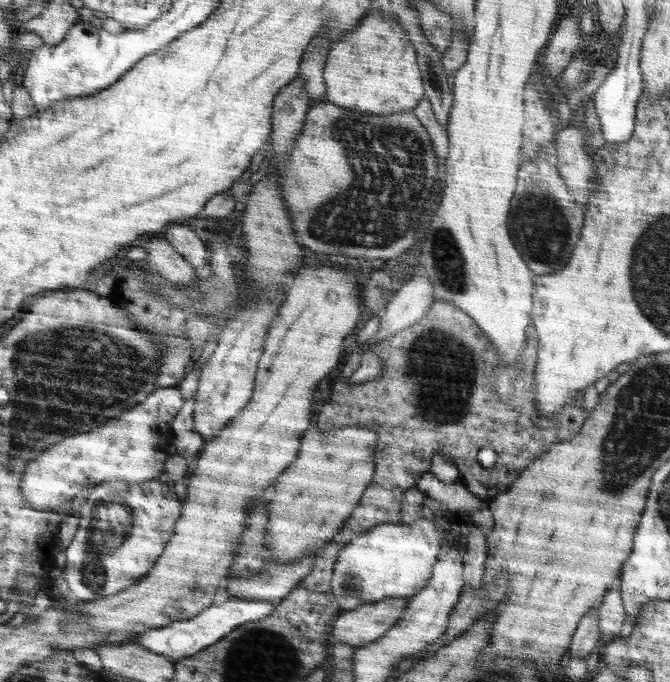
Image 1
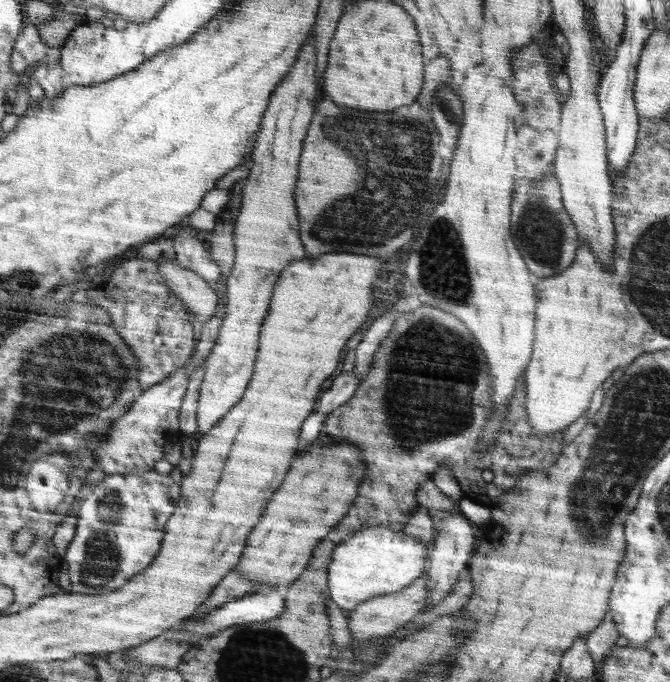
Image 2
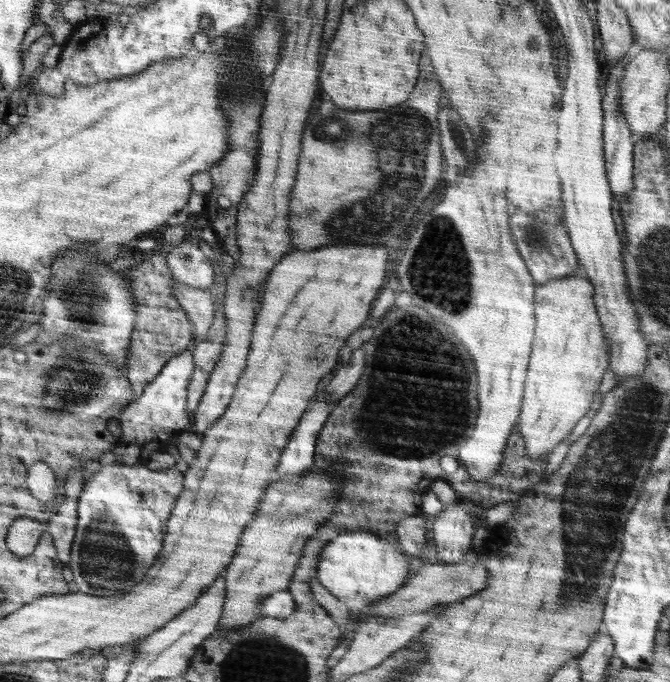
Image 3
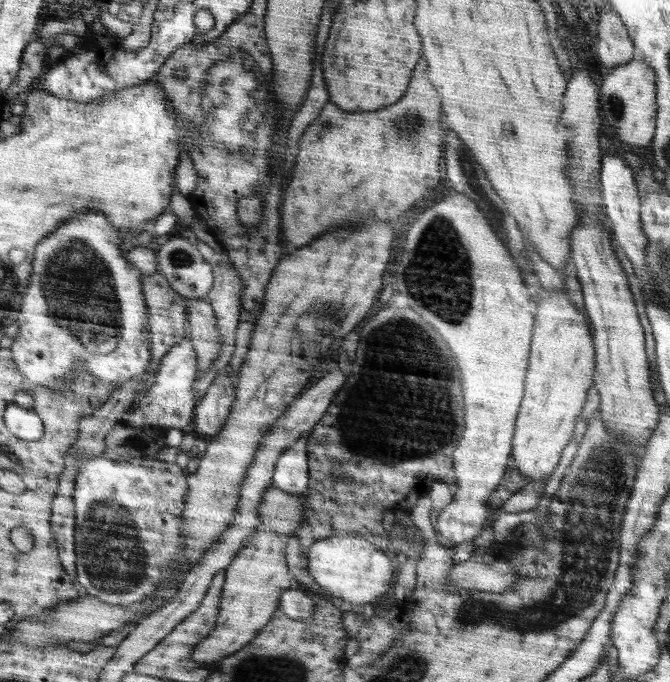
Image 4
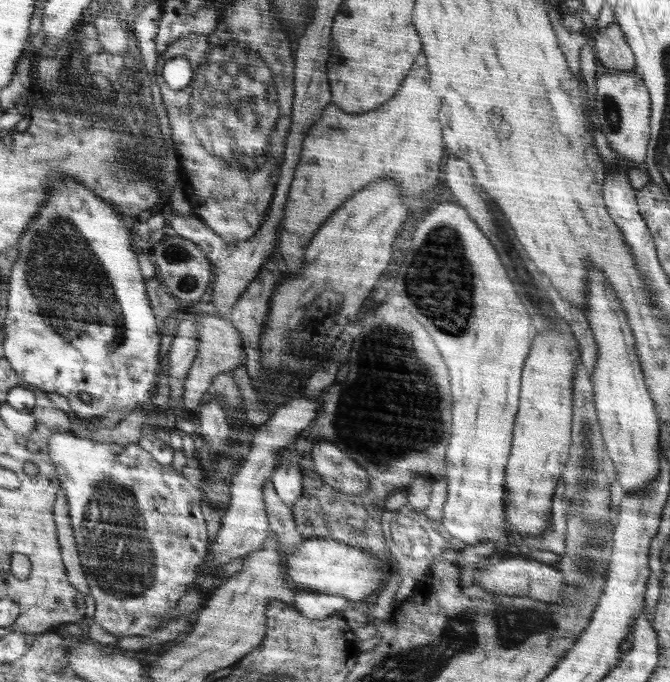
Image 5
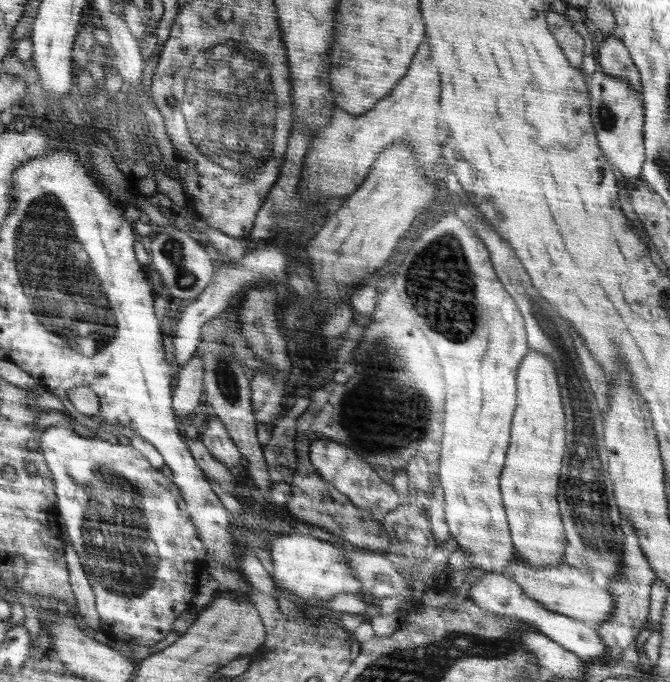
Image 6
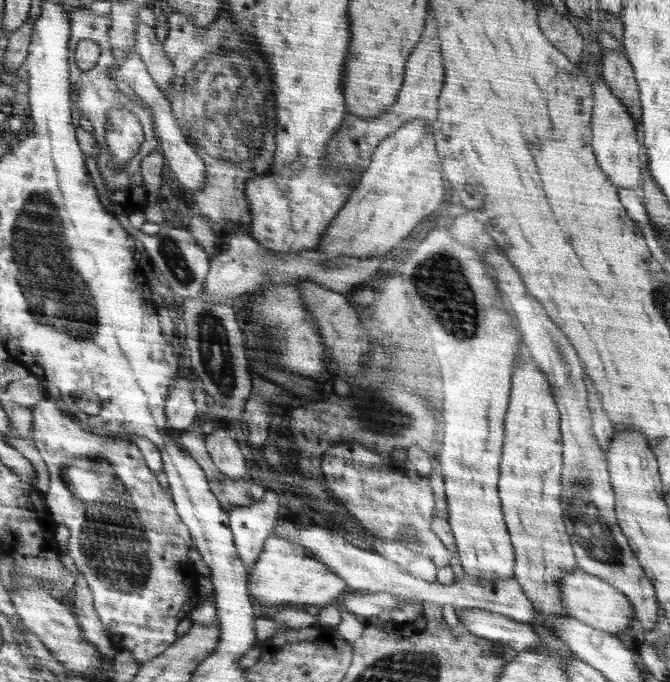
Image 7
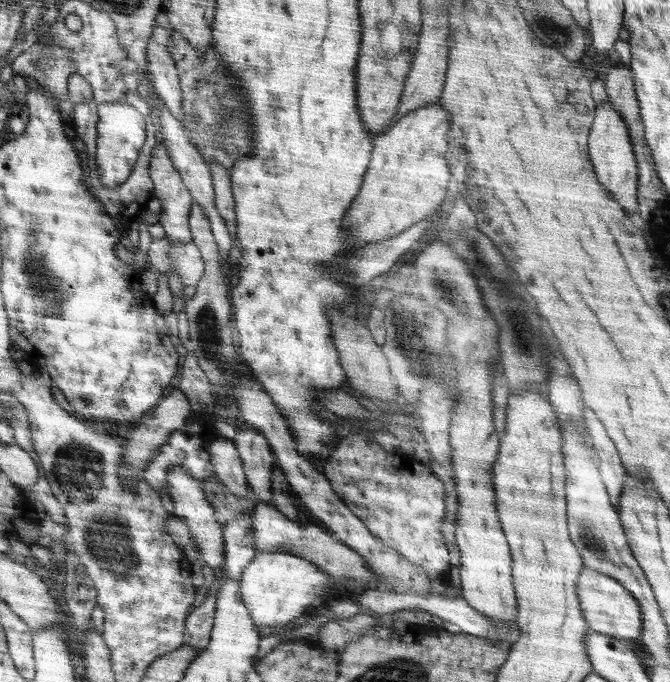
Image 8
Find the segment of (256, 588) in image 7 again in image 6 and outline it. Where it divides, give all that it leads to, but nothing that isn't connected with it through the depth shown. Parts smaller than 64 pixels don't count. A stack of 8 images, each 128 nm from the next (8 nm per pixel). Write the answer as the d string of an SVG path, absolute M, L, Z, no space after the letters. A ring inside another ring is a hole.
M304 534L281 535L269 542L272 569L269 576L273 586L280 592L300 597L308 603L320 603L320 598L334 598L338 595L358 594L360 584L353 576L348 562L338 545L320 542Z

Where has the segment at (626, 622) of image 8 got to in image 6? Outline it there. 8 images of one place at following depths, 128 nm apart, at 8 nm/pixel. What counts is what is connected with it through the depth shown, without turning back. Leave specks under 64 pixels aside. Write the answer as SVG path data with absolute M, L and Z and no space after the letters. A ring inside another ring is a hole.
M521 559L507 575L518 584L530 599L536 600L547 610L554 613L568 615L579 621L590 621L593 627L600 626L615 612L615 598L606 587L600 587L593 580L590 572L561 564L558 567L541 568L540 571L531 570L530 564Z

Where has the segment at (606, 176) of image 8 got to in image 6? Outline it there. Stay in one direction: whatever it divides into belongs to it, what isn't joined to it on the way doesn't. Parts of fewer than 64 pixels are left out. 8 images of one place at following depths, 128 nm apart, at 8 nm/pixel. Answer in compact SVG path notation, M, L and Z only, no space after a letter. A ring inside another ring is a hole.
M599 69L592 74L590 91L593 93L593 124L601 152L605 153L609 164L620 170L620 174L633 184L641 180L645 165L645 110L642 96L629 86Z

